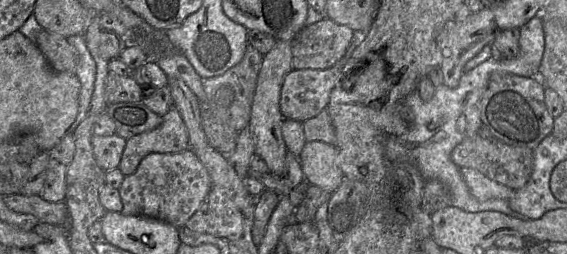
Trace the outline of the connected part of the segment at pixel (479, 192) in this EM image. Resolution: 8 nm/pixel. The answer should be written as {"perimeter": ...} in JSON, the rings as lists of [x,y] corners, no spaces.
{"perimeter":[[[462,167],[460,173],[470,193],[479,201],[493,198],[509,200],[515,194],[515,190],[489,179],[473,168]]]}

